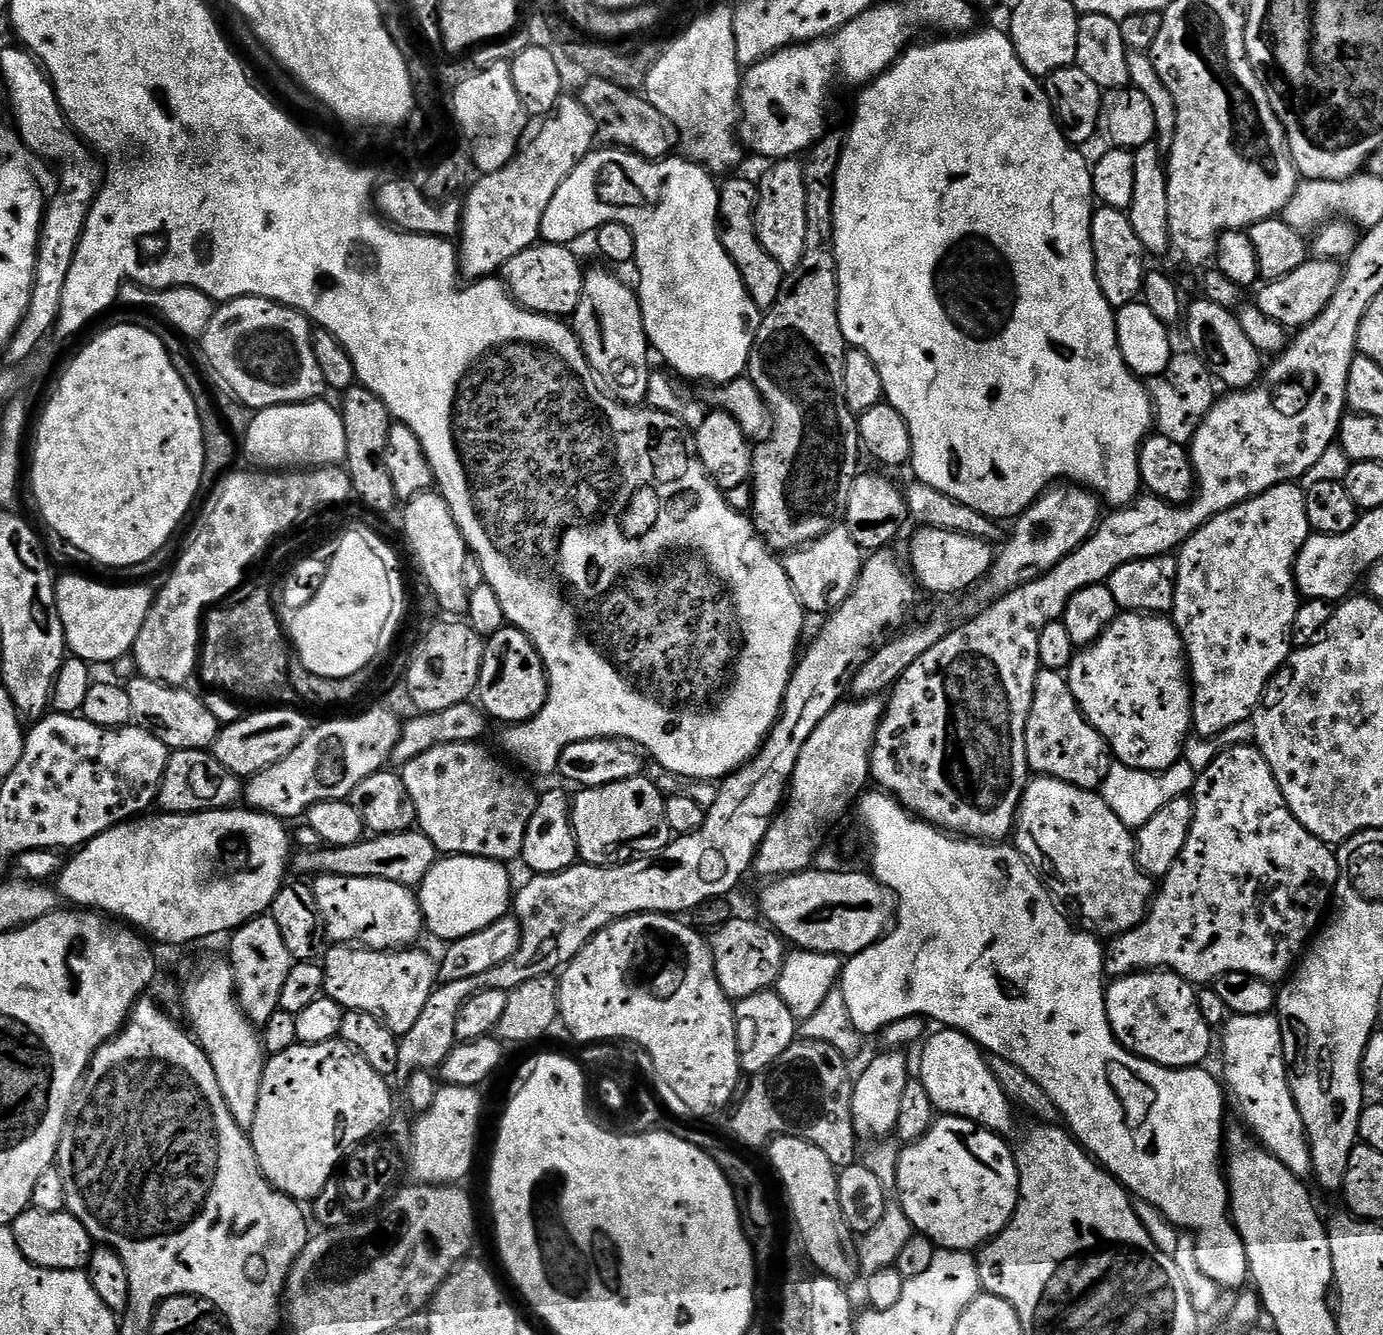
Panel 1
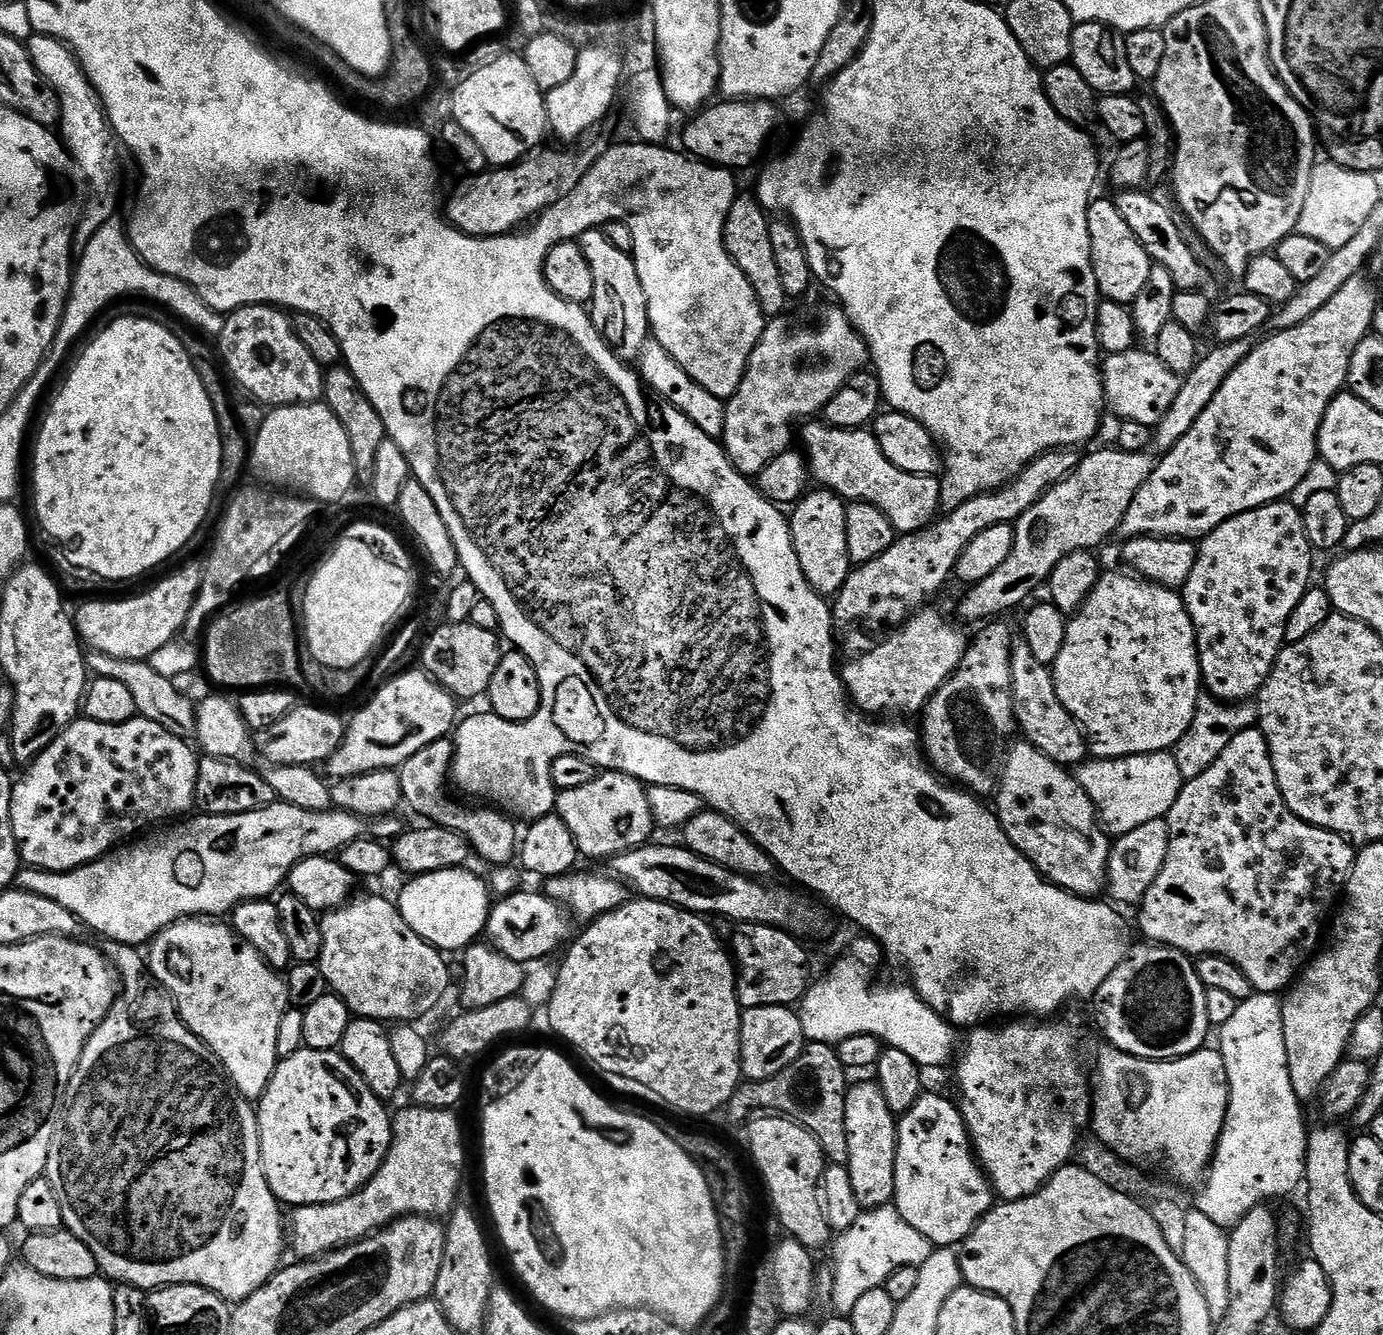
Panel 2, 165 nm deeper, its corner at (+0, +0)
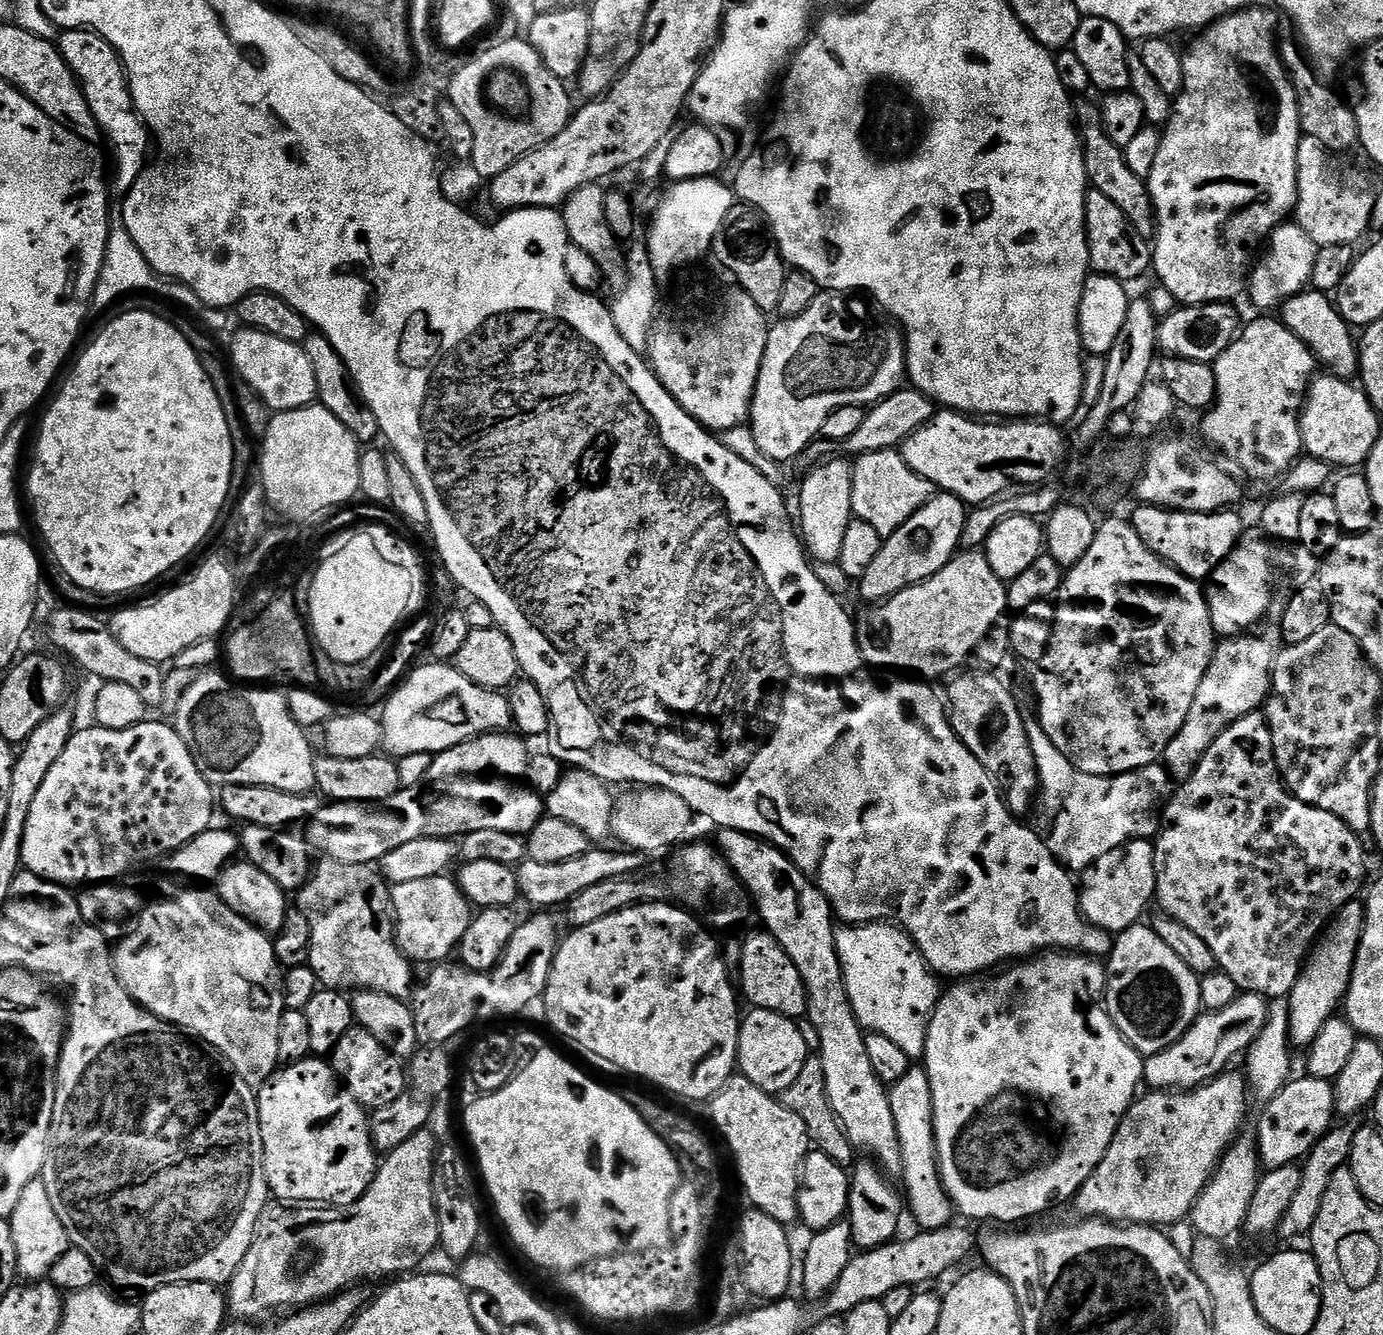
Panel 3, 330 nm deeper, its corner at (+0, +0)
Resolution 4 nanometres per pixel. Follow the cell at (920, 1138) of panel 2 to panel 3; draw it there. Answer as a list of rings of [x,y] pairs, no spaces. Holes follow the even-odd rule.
[[[913,1066],[896,1084],[888,1088],[888,1101],[894,1114],[894,1126],[898,1130],[902,1154],[902,1181],[904,1180],[905,1188],[903,1191],[906,1193],[910,1216],[920,1223],[921,1229],[929,1232],[949,1227],[953,1223],[954,1209],[952,1199],[948,1197],[944,1183],[940,1181],[940,1165],[936,1163],[932,1095],[927,1070],[923,1066]]]

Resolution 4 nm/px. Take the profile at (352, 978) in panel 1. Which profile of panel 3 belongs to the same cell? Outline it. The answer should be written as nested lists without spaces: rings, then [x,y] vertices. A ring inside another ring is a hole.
[[[327,858],[321,861],[321,864],[317,863],[313,867],[308,881],[294,896],[295,907],[302,914],[306,914],[306,922],[310,922],[310,954],[307,967],[314,970],[317,981],[324,988],[381,992],[404,1000],[414,988],[413,965],[396,944],[388,881],[371,864],[351,864]]]

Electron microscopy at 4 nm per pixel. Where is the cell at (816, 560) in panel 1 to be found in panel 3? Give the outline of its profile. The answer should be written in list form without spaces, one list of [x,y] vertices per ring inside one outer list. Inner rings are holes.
[[[828,458],[817,463],[813,471],[800,484],[800,520],[798,516],[798,532],[807,555],[816,564],[837,563],[842,554],[842,541],[846,539],[846,526],[854,519],[852,514],[852,464],[844,458]]]

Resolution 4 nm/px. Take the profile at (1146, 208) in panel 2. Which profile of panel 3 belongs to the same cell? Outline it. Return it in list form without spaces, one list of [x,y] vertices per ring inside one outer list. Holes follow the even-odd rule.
[[[1080,98],[1075,101],[1074,119],[1076,131],[1080,133],[1080,144],[1084,147],[1084,165],[1088,183],[1095,191],[1106,194],[1106,198],[1110,198],[1110,202],[1118,205],[1118,210],[1122,210],[1122,214],[1126,214],[1130,226],[1134,226],[1134,230],[1138,230],[1138,234],[1142,234],[1146,238],[1151,237],[1154,232],[1154,209],[1145,177],[1134,174],[1134,170],[1130,170],[1130,166],[1126,162],[1123,148],[1110,142],[1102,122],[1102,110],[1099,103],[1095,99],[1093,101],[1084,99],[1088,98]]]

